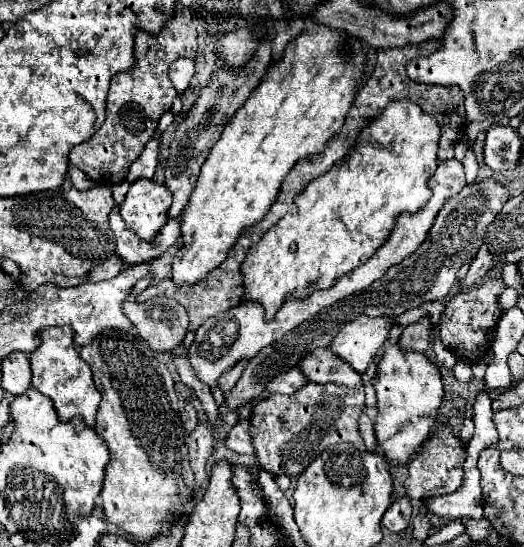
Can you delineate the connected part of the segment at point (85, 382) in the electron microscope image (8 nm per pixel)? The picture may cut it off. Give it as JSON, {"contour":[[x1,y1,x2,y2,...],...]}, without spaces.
{"contour":[[68,325,66,327,50,327,50,329,40,331,40,337,42,337,40,347,30,355,32,387,54,401,60,421,68,421,74,415,82,415,84,423,88,427,94,427,102,395,92,381,90,367,80,359,78,351,76,351,72,327,68,327]]}

